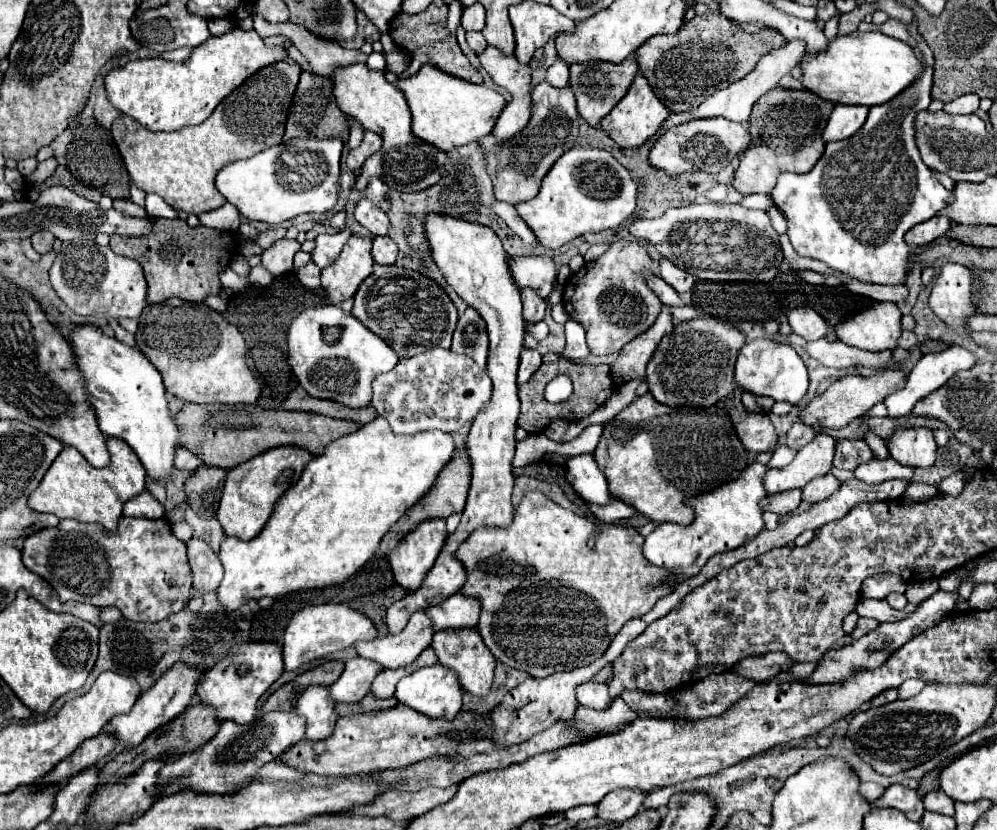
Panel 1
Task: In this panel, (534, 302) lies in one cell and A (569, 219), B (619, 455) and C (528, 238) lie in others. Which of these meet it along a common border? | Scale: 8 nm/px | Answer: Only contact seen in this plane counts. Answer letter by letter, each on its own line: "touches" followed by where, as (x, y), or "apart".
A: apart
B: apart
C: apart

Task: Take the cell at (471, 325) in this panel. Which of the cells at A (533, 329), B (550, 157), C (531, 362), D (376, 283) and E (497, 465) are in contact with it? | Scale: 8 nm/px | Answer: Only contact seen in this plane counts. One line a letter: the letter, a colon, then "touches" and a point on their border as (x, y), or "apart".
A: apart
B: apart
C: apart
D: touches (454, 329)
E: touches (485, 329)

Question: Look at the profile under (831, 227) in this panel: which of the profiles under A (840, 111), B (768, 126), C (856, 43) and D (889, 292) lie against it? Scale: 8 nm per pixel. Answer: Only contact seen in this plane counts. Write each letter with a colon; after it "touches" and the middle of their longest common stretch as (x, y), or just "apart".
A: touches (851, 134)
B: touches (797, 172)
C: touches (913, 53)
D: touches (880, 283)

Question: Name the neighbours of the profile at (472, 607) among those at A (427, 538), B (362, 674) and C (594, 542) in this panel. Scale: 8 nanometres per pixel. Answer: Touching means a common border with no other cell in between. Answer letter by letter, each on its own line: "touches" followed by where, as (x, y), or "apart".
A: apart
B: apart
C: touches (478, 600)

